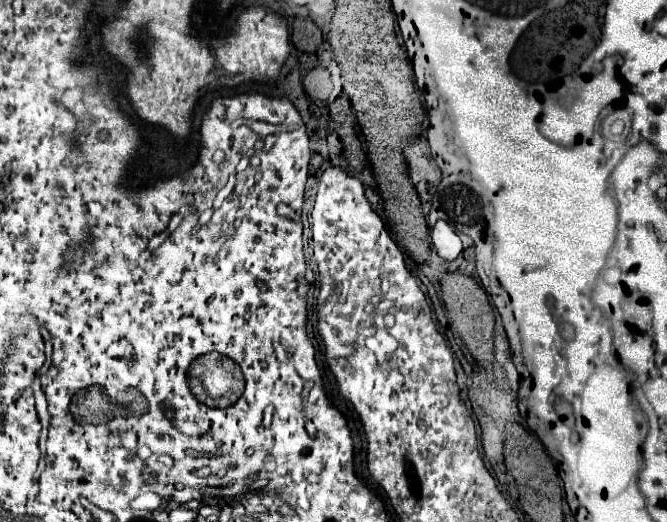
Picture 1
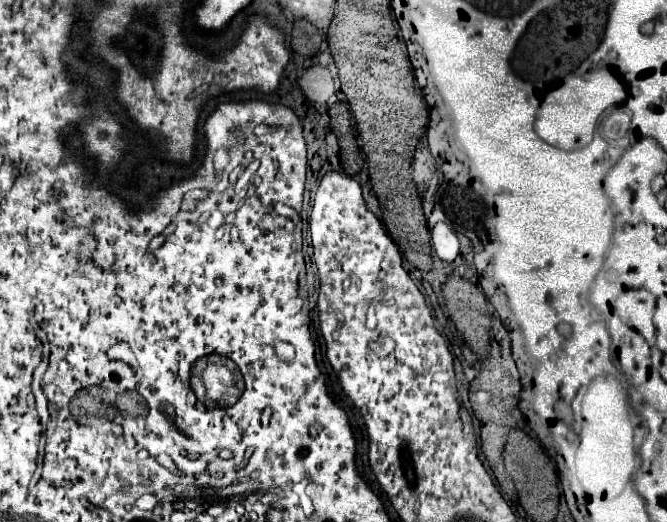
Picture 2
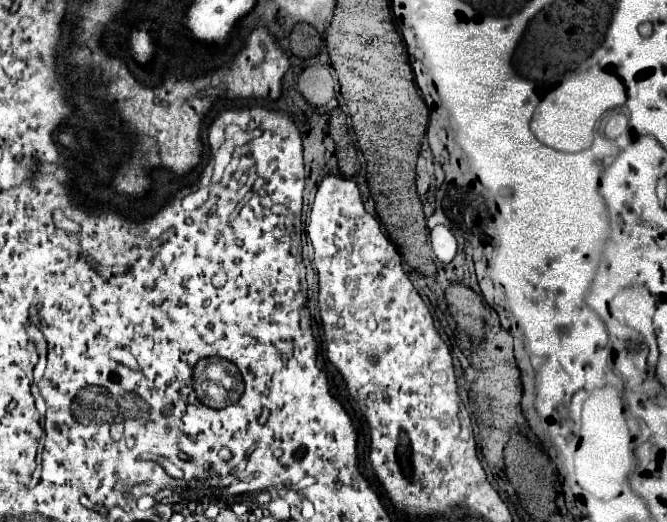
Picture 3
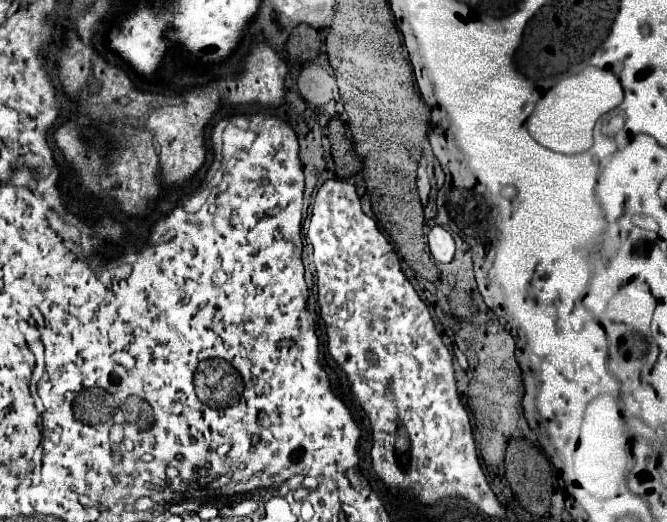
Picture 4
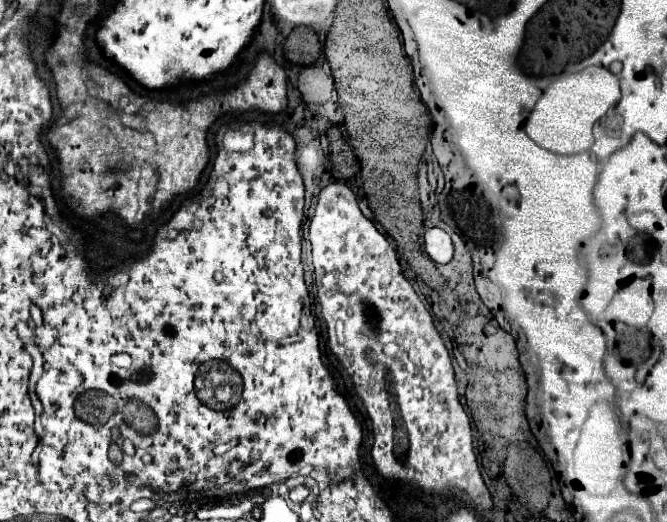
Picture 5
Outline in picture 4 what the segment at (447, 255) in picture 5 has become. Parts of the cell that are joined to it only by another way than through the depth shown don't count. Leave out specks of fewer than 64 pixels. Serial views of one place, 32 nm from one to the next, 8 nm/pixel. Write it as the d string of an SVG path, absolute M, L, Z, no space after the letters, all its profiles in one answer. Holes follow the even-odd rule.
M434 226L428 232L428 250L436 262L450 262L454 258L454 240L442 226Z

